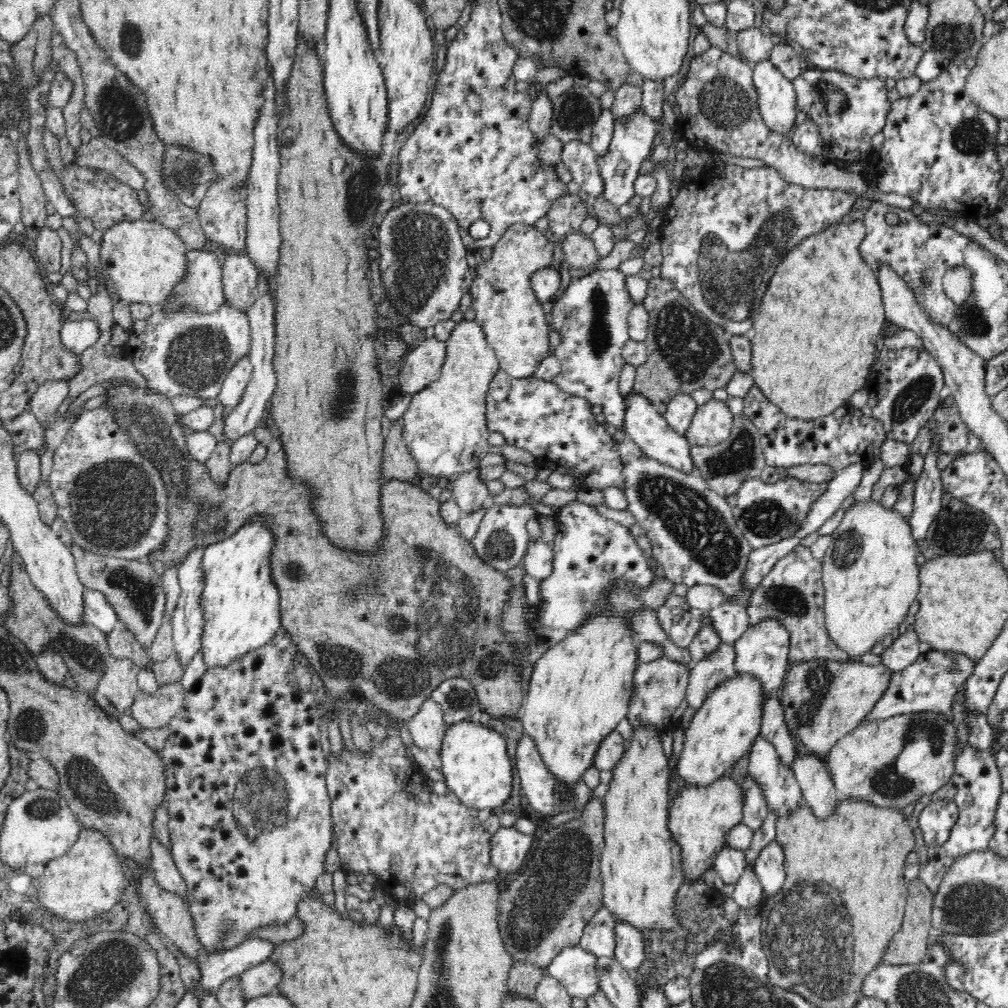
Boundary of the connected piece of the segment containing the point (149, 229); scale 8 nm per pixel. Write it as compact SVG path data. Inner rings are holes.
M156 220L120 221L103 232L99 262L120 299L157 309L168 301L176 284L183 279L187 251L182 239Z

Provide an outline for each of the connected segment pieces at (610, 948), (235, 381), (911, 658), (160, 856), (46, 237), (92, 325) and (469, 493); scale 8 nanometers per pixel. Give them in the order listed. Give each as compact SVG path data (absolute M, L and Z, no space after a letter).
M602 906L584 927L579 945L597 957L615 956L615 920L608 908Z
M248 356L240 358L232 370L228 373L228 376L224 379L220 394L217 398L225 406L225 408L236 408L242 396L244 396L244 390L248 386L248 380L250 380L250 374L252 372L252 366Z
M912 625L906 632L893 640L891 646L884 649L881 654L881 662L892 672L898 672L912 664L921 655L925 646L920 643L918 634Z
M152 832L152 840L150 840L150 851L152 851L152 860L150 860L148 868L152 870L157 883L166 888L168 892L176 893L186 903L188 889L186 889L184 878L172 860L171 851L159 844L154 832Z
M44 225L40 234L35 238L36 254L35 261L40 266L44 275L50 272L58 272L62 262L60 261L60 250L62 241L54 229Z
M66 320L60 330L60 340L64 347L78 354L88 346L96 344L100 336L100 329L95 320Z
M479 468L457 475L453 479L452 496L462 514L480 511L489 503L486 483L479 479Z

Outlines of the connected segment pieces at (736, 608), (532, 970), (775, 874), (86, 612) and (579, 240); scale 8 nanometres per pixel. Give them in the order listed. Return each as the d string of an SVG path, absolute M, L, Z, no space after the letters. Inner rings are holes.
M726 600L718 608L707 612L712 629L718 633L722 643L734 644L747 632L749 616L747 608L738 602Z
M514 962L507 981L508 994L535 999L536 988L546 973L547 969L534 964Z
M774 839L769 842L756 857L754 872L760 883L765 898L776 898L785 881L784 847Z
M85 587L83 590L83 620L109 634L118 621L116 611L102 592Z
M581 231L568 233L561 239L564 260L569 264L572 273L580 273L582 269L599 259L593 240Z

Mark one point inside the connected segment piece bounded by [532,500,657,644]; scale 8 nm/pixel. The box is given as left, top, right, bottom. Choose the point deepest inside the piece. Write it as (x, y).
(592, 554)

